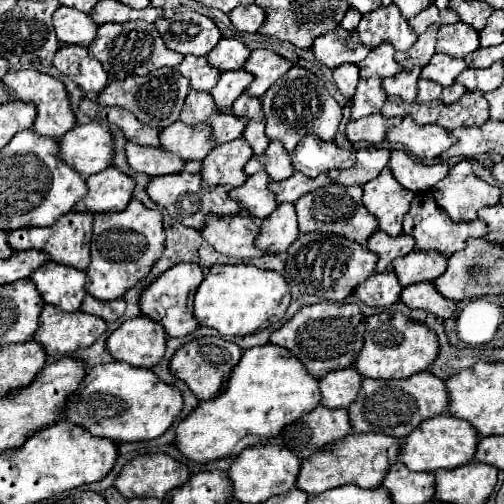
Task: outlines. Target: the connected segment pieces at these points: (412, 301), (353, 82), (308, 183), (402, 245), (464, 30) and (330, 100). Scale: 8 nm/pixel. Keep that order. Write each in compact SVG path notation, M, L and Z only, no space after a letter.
M414 283L414 285L404 287L400 301L408 305L410 309L422 309L442 319L448 319L456 311L456 303L444 299L436 291L434 283Z
M340 65L334 69L334 81L336 81L336 87L338 91L346 97L346 99L352 99L356 87L358 87L358 81L360 81L360 75L358 75L358 67L356 65Z
M294 173L292 177L288 177L288 179L284 179L284 181L272 181L272 183L268 185L268 189L274 193L276 203L284 203L284 201L296 203L302 195L312 193L312 191L316 191L316 189L320 189L320 187L330 185L330 183L332 183L332 181L330 181L326 175L318 175L318 177L310 179L310 177L306 177L306 175Z
M376 231L370 239L368 239L368 251L378 255L378 263L376 263L376 273L384 273L390 271L392 261L396 257L408 255L414 249L414 239L408 235L398 235L398 237L390 237L384 231Z
M454 23L454 25L442 25L438 29L436 53L462 59L478 49L480 49L478 31L474 27L468 27L466 23Z
M294 65L282 75L260 99L266 115L266 135L270 141L280 141L288 153L294 151L298 141L306 135L316 135L324 141L332 141L342 119L342 109L334 97L326 91L322 81L312 81L310 73Z

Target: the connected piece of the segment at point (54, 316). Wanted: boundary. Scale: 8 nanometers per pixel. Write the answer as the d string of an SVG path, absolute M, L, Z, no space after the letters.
M44 305L40 315L40 325L34 333L44 351L52 357L90 347L100 333L106 331L106 321L82 311L66 313L60 307Z

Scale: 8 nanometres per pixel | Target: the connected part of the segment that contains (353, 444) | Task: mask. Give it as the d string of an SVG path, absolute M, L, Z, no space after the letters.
M364 433L348 435L346 439L322 447L314 451L308 459L304 459L300 465L300 473L296 477L296 487L308 495L320 495L328 489L342 485L376 489L382 483L388 467L398 461L398 451L400 441L388 435L364 435Z

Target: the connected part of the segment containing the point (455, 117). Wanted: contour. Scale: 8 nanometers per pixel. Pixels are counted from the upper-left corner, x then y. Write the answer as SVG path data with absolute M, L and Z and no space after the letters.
M468 91L460 97L460 101L442 105L442 103L404 103L402 99L388 97L388 101L382 107L384 117L412 117L416 125L440 125L446 131L452 131L456 127L482 127L488 121L488 101L480 91Z

